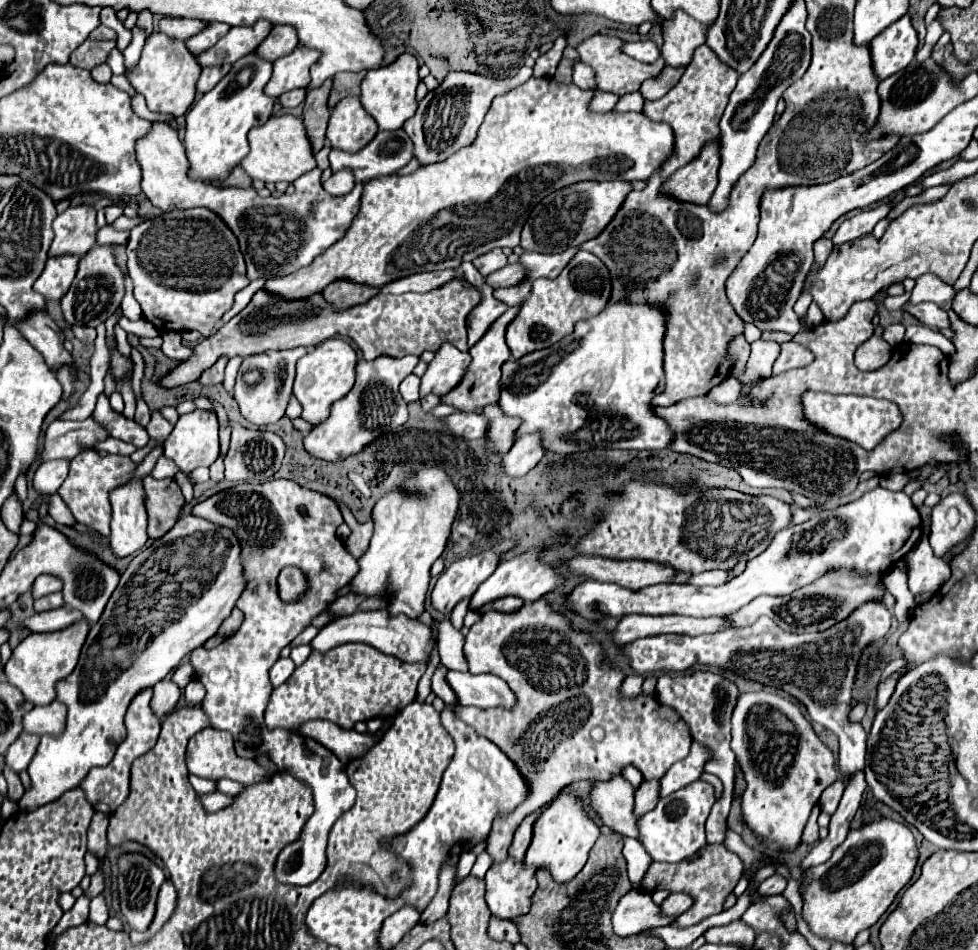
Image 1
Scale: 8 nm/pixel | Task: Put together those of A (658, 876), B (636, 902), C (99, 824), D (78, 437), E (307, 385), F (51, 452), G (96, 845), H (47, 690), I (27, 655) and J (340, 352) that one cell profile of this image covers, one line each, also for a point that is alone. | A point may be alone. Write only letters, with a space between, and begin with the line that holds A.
A
B
C G
D F
E J
H I

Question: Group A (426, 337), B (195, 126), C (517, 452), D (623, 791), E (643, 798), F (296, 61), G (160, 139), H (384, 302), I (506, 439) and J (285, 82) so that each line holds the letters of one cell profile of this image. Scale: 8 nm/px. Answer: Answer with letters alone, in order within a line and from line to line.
A H
B
C
D
E
F J
G
I

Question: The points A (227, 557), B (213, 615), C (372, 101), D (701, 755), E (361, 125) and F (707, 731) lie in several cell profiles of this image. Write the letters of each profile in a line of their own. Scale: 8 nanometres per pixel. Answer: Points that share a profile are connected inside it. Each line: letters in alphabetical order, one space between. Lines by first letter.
A B
C
D
E
F

